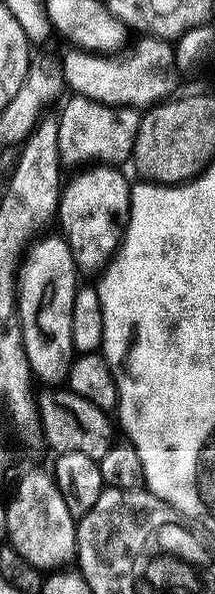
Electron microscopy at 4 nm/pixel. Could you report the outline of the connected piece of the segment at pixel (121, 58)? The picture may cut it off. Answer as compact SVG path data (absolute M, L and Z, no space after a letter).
M147 35L139 40L137 45L127 46L128 54L124 51L111 55L89 53L86 49L69 48L69 53L62 60L63 84L68 89L72 88L73 94L89 97L98 103L130 105L141 111L171 98L178 76L173 42Z

